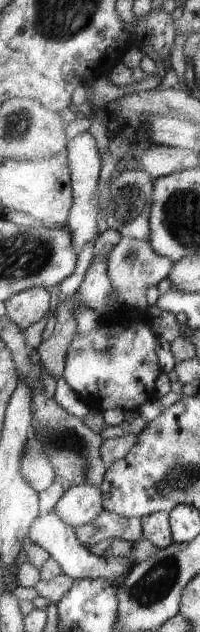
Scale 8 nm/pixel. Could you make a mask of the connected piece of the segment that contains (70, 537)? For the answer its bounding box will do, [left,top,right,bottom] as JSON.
[29,510,134,581]

